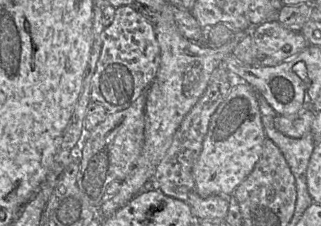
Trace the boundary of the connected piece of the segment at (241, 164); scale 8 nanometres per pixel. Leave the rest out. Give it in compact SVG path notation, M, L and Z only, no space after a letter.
M235 82L210 119L201 153L193 167L197 193L203 198L213 195L232 197L234 190L251 173L260 159L265 140L257 92L245 82Z

